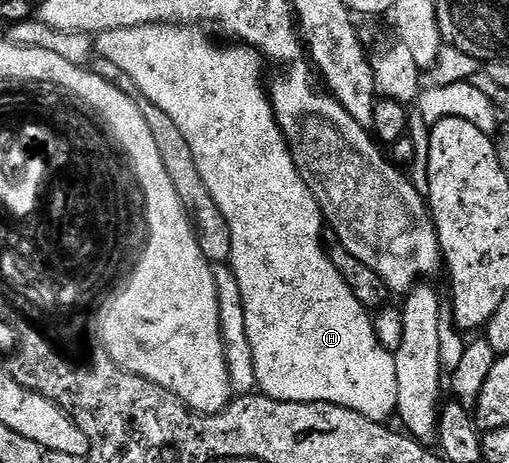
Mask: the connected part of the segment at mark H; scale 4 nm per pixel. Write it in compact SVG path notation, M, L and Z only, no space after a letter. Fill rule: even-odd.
M160 23L158 25L137 25L130 29L114 29L105 31L94 42L94 52L98 56L111 60L116 67L121 67L137 87L173 123L181 135L185 135L185 143L189 143L189 151L193 151L195 160L195 172L198 180L205 187L209 187L209 195L213 195L213 203L225 215L225 223L229 223L231 232L231 260L229 262L233 275L237 275L237 287L241 287L241 303L245 307L245 335L249 335L249 347L253 347L253 363L255 364L255 384L258 392L265 397L272 397L274 401L292 401L293 403L305 403L306 401L320 401L321 403L333 403L341 407L349 407L361 415L365 415L374 421L390 422L397 413L397 363L394 352L379 342L379 333L371 322L372 314L353 295L349 283L341 279L341 271L331 261L328 250L323 249L323 229L325 222L323 212L319 210L317 199L309 191L302 173L297 171L293 163L291 148L283 140L283 132L279 124L275 122L275 112L271 106L270 96L265 92L265 77L263 81L264 58L257 50L243 43L228 44L228 49L222 49L219 45L213 45L203 34L194 33L194 28L184 27L179 23Z

